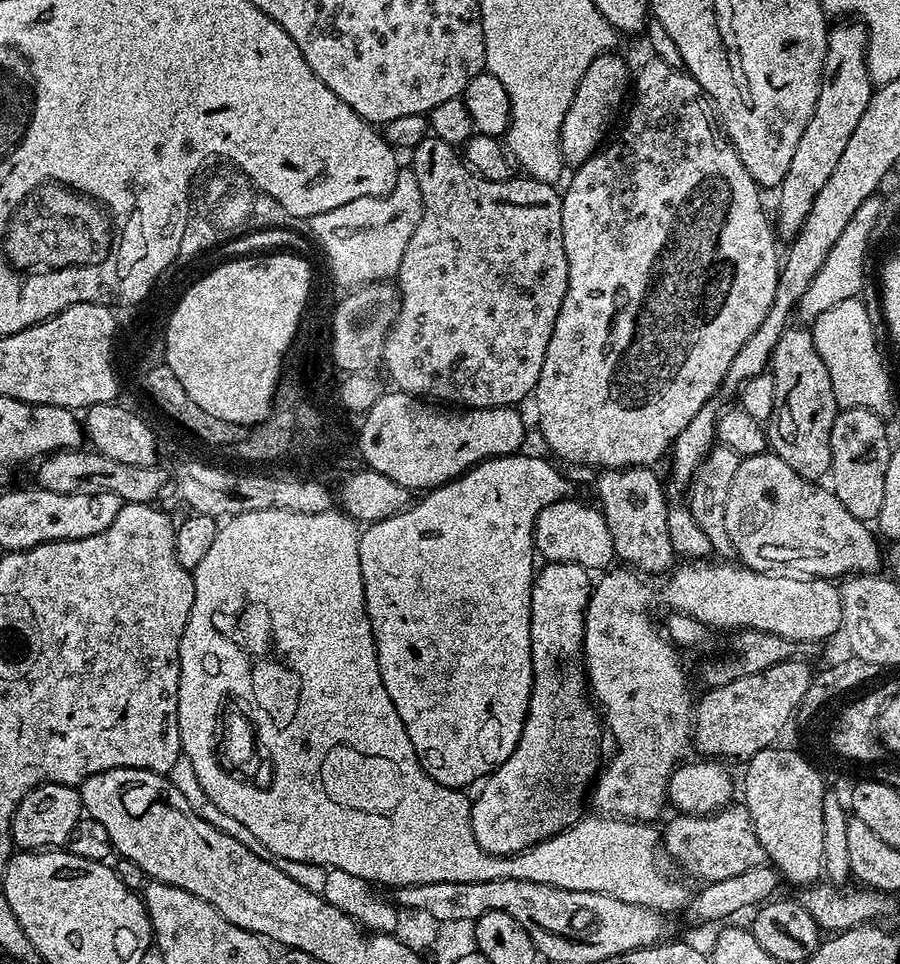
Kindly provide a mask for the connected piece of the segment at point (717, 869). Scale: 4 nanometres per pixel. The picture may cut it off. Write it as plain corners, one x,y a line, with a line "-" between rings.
731,804
726,809
706,816
678,814
662,834
662,844
671,858
703,883
724,881
746,870
761,867
766,860
749,810
743,804

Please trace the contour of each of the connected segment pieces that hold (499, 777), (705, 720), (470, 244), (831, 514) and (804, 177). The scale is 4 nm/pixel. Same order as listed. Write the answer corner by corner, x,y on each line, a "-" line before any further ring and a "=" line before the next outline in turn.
548,562
543,565
545,568
535,573
532,577
532,593
530,594
530,642
532,643
532,693
530,694
530,702
528,703
528,713
524,719
524,725
522,726
522,734
518,738
516,743
516,749
510,754
510,758
506,758
506,762
502,762
490,775
483,781
481,790
477,796
474,796
472,800
472,829
474,830
474,838
478,842
478,846
482,851
488,852
491,856
503,856
505,858
511,858
519,853
528,851
529,848
539,844
541,840
546,840
549,837
556,836
559,832
563,832
566,828
571,828
577,820
581,819
582,812
580,812
580,807
583,806
584,800
586,804
586,797
589,795
590,789
593,787
594,781
597,779
598,773
602,768
602,759
600,760
600,732
602,736
602,717
598,711
597,705
593,703
591,699
587,696
584,697
584,692
586,693
586,676
582,671
582,649
584,646
584,611
588,608
588,597
591,596
594,587
594,580
591,576
589,569
578,566
574,562
=
804,658
783,660
761,672
746,674
728,684
707,689
704,697
694,704
694,748
708,758
744,756
773,747
780,731
793,719
798,702
810,686
814,668
=
509,178
505,181
477,179
476,204
428,204
424,208
424,213
419,213
416,229
410,242
406,242
406,254
402,254
400,269
394,277
398,285
400,309
395,322
388,329
382,357
383,367
388,368
388,376
396,383
393,385
399,391
406,392
409,396
464,408
511,408
519,405
519,400
524,400
527,396
529,399
535,393
536,383
542,374
542,362
546,362
546,350
554,334
554,322
558,322
558,314
562,310
562,302
568,289
568,263
562,242
561,193
540,178
516,179
=
765,450
759,452
756,456
743,457
737,472
734,473
734,483
730,485
728,497
726,498
726,534
730,534
730,542
732,543
739,563
743,564
745,568
754,569
755,572
787,574
801,578
847,578
853,574
879,573
881,571
880,544
876,541
877,533
875,531
872,533
871,530
868,529
871,527
869,527
865,521
854,518
854,514
850,514
850,510
846,510
846,506
842,506
842,502
838,502
838,498
831,490
827,487
820,487
824,486
802,478
793,468
786,466
786,462
782,462
780,456
773,454
771,451
=
844,22
833,23
828,34
824,73
820,76
814,114
810,122
806,122
806,130
802,130
802,138
798,138
798,147
794,150
794,162
790,162
790,170
786,170
784,180
778,186
778,232
781,237
792,238
800,231
810,214
810,206
814,206
818,190
822,190
822,186
826,186
826,178
834,174
834,166
838,166
838,158
842,158
842,150
846,150
846,142
850,142
850,134
854,134
854,126
858,126
858,118
862,118
874,91
866,63
868,29
860,22
840,23

